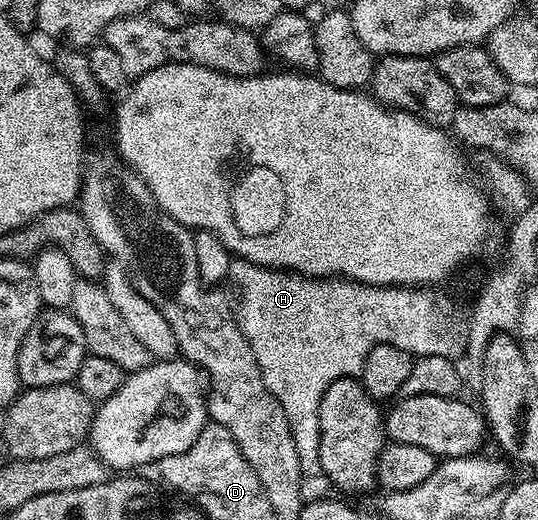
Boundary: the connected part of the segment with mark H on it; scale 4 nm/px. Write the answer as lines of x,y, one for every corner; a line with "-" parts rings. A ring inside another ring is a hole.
243,259
235,262
234,277
235,275
236,289
240,292
240,298
235,298
234,301
236,321
248,346
254,351
254,359
258,359
258,367
262,371
266,387
274,395
274,399
278,399
286,415
300,469
305,478
319,478
318,407
322,403
322,395
326,395
326,387
343,377
359,378
366,363
366,355
370,355
370,351
374,351
374,347
379,345
402,347
402,351
416,357
438,355
439,351
430,351
424,347
432,343
432,337
438,337
438,330
442,328
442,315
432,315
435,302
424,298
420,294
423,292
416,287
364,285
361,281
347,279
303,277
301,273
267,269
265,265
256,265
253,261

